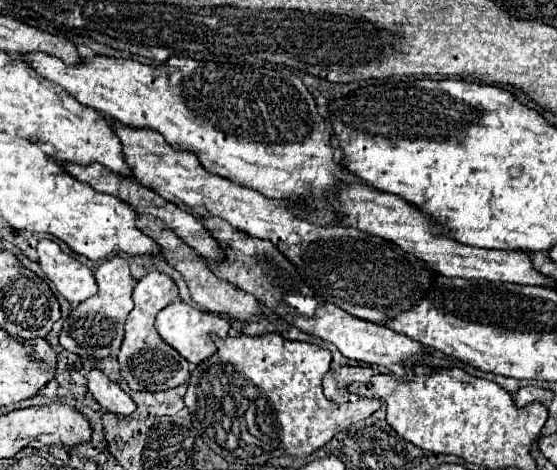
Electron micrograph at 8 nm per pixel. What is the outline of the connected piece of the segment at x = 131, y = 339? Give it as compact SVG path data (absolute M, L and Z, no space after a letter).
M152 271L136 283L132 299L134 299L134 309L126 319L126 337L118 353L122 379L134 391L166 391L186 383L186 379L190 377L188 361L176 349L164 343L158 331L154 329L154 319L158 311L162 311L168 303L178 299L178 287L168 275L160 271Z

